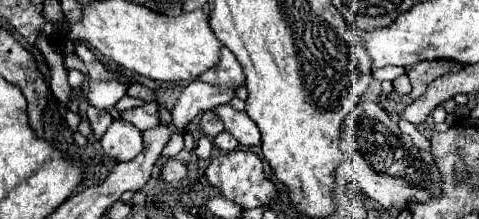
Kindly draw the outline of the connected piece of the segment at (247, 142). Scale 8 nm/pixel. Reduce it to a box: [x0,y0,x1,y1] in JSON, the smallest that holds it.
[214,104,262,148]

